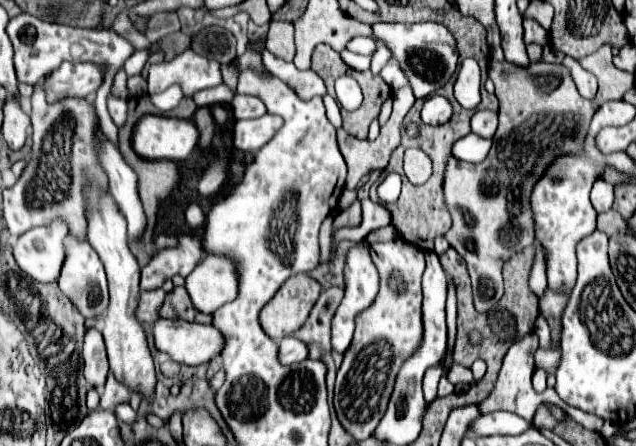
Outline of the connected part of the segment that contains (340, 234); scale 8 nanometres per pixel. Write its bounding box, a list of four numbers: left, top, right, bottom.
[331,199,390,252]

